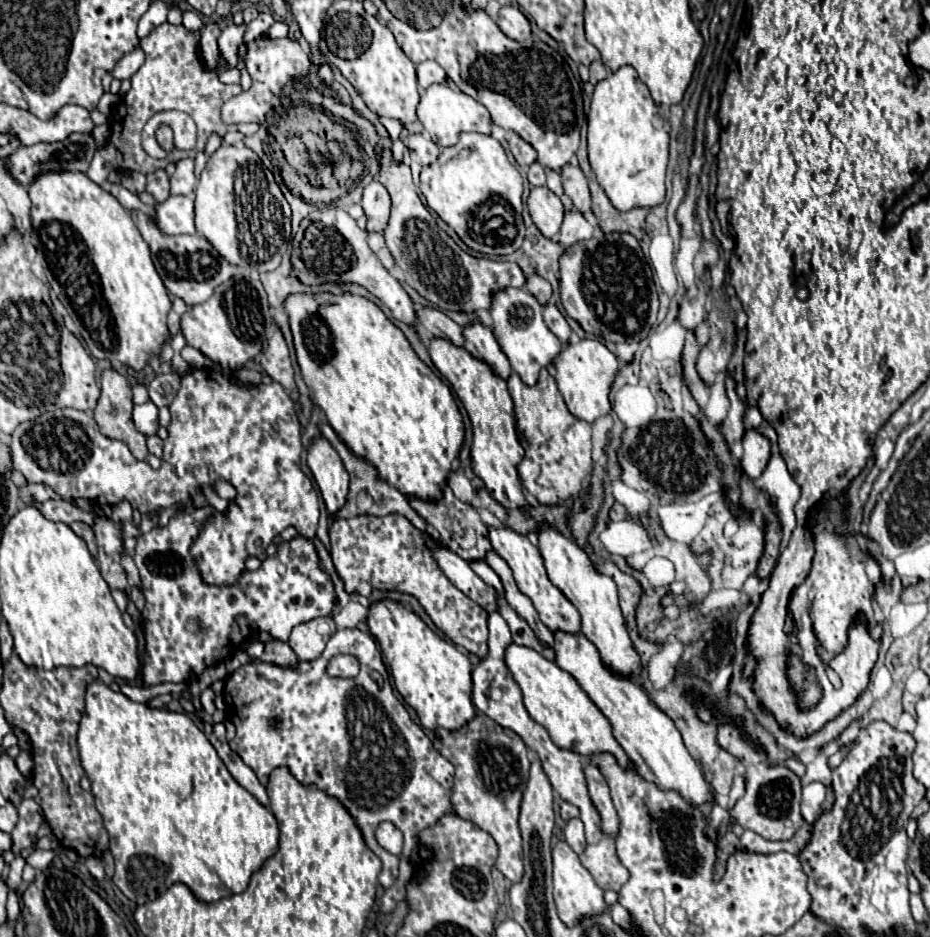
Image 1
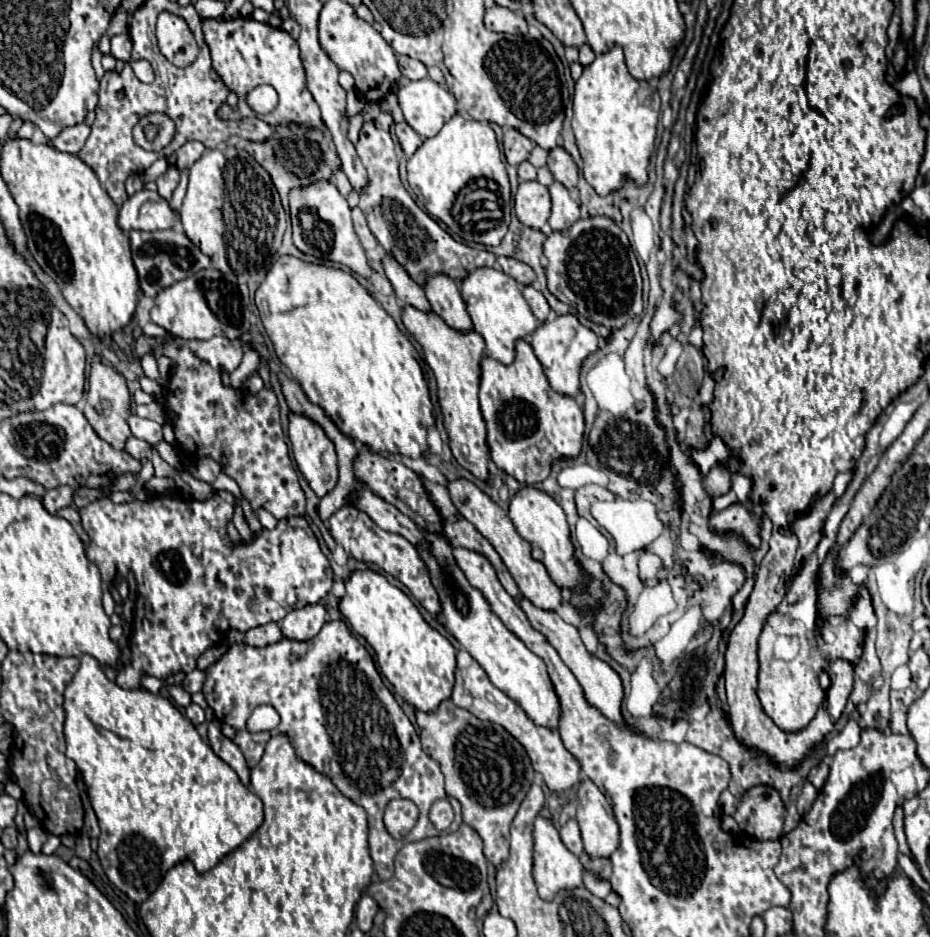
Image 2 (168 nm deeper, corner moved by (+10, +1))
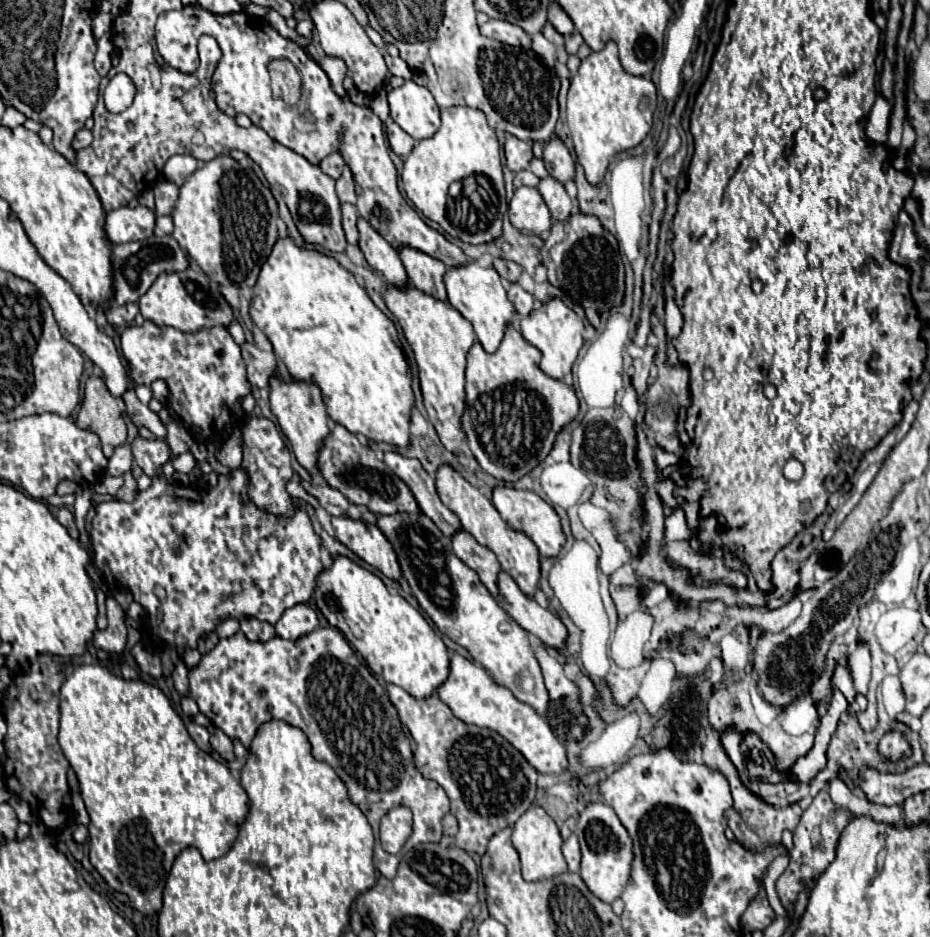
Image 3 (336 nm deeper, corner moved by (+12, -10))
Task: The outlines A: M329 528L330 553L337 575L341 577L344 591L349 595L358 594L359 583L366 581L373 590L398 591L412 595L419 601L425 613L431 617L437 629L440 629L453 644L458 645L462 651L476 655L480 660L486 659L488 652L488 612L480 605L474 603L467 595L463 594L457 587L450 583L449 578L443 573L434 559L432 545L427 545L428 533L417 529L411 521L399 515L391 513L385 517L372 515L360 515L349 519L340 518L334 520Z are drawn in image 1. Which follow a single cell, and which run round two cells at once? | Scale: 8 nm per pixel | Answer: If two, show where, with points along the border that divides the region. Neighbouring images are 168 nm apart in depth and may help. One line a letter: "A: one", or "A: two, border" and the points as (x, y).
A: one

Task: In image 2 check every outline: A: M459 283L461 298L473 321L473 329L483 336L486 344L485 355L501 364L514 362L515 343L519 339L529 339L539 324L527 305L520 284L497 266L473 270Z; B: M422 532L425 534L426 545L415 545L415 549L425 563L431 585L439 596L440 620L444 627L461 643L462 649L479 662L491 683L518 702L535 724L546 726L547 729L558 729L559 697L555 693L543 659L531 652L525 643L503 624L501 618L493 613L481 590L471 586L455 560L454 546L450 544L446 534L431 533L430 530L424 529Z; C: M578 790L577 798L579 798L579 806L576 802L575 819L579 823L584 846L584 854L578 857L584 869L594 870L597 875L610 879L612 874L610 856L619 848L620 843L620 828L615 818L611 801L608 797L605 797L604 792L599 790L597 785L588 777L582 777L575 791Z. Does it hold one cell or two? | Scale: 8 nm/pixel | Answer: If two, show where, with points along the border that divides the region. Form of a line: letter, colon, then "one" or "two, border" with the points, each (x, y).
A: one
B: one
C: two, border (584, 853), (591, 857), (606, 857), (609, 859)

